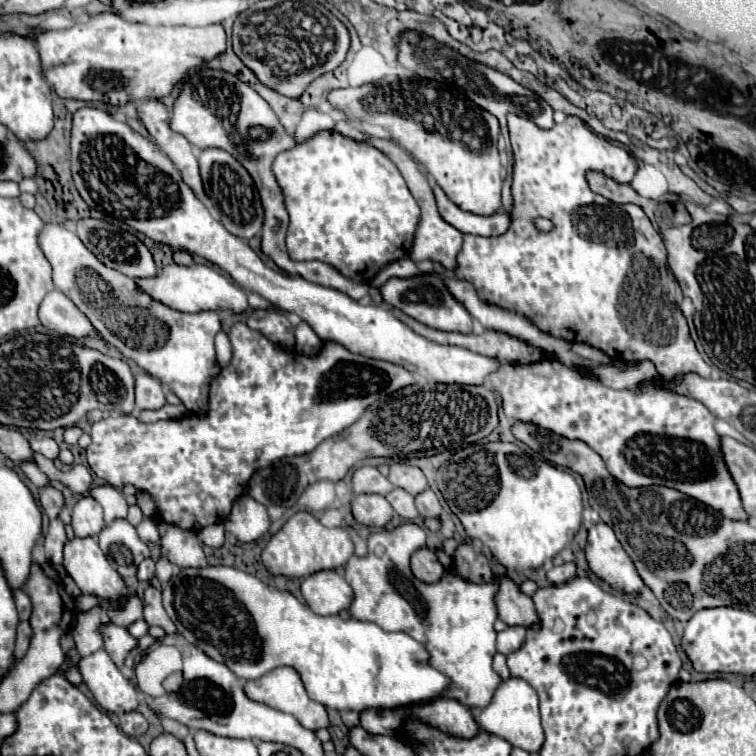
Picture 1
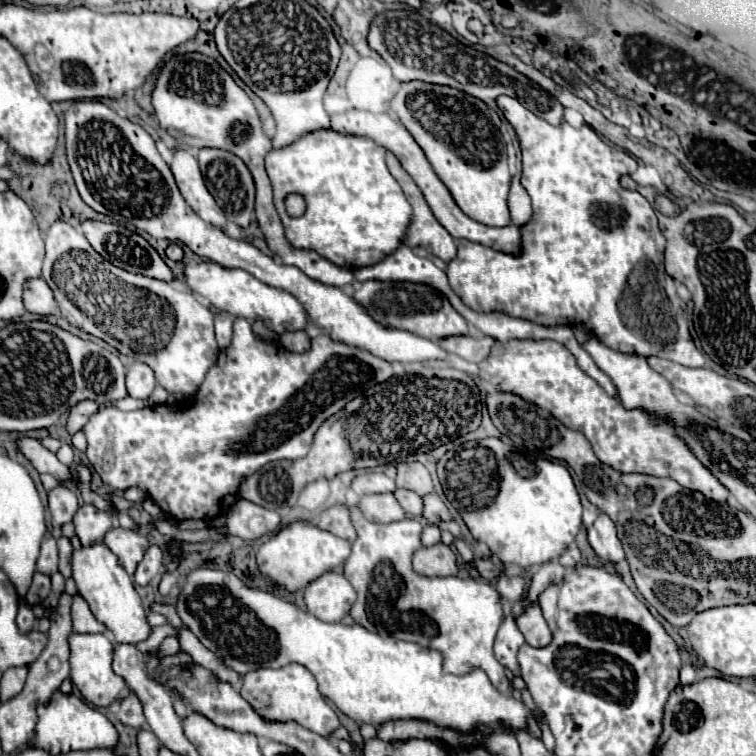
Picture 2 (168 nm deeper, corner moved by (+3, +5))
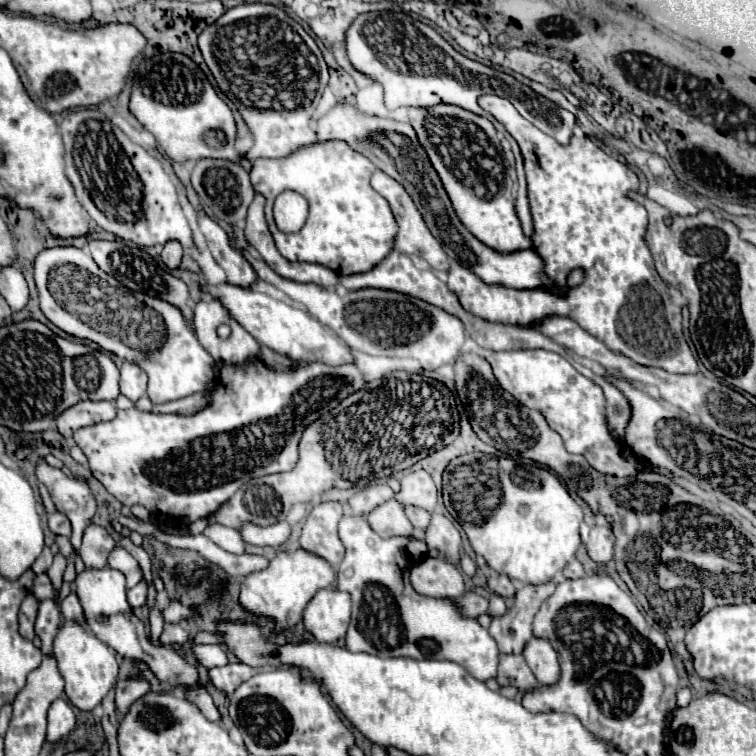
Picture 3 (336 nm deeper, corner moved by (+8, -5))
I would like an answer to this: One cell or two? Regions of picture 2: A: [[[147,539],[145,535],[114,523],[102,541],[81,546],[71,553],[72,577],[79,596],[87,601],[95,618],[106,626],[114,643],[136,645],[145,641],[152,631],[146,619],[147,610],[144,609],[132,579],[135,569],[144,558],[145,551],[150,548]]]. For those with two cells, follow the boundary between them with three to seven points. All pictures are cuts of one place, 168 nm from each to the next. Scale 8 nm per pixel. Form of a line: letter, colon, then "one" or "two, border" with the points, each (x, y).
A: two, border (102, 541), (117, 558), (119, 564), (131, 576)

